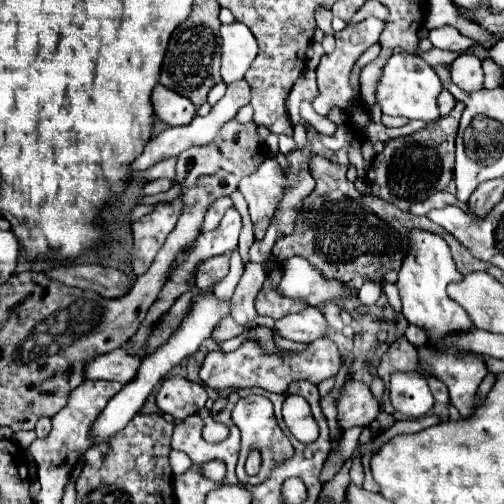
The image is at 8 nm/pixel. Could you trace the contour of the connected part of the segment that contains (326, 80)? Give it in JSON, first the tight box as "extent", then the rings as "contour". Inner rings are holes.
{"extent":[312,16,384,116],"contour":[[[370,16],[370,18],[366,18],[366,20],[358,22],[358,24],[348,22],[344,30],[336,32],[336,48],[334,48],[334,52],[328,54],[328,56],[322,56],[322,60],[320,60],[318,68],[316,68],[320,94],[316,96],[316,100],[312,102],[312,106],[314,106],[314,110],[316,110],[318,114],[326,116],[332,106],[340,106],[340,108],[344,108],[346,112],[352,112],[352,106],[354,106],[354,90],[352,90],[350,84],[348,84],[348,74],[350,74],[350,70],[352,70],[352,64],[360,58],[360,54],[362,54],[366,48],[370,48],[372,44],[378,42],[382,30],[384,30],[384,22],[378,20],[378,18],[374,18],[374,16]]]}

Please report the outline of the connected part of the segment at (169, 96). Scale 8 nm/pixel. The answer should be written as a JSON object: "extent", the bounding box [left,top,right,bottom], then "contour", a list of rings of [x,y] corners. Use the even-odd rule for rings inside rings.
{"extent":[152,84,196,126],"contour":[[[156,84],[152,90],[152,108],[154,114],[168,126],[184,126],[196,114],[196,108],[188,98],[164,88],[162,84]]]}

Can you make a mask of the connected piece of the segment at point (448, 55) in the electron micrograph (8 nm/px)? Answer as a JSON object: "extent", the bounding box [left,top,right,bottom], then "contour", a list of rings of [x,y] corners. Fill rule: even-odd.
{"extent":[416,48,458,66],"contour":[[[430,48],[430,50],[418,50],[416,52],[420,58],[424,58],[430,66],[438,66],[438,64],[450,64],[458,54],[456,52],[448,52],[448,50],[440,50],[440,48]]]}

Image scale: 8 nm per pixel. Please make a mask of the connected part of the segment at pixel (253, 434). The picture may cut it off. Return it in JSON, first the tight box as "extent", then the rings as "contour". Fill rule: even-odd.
{"extent":[232,394,292,485],"contour":[[[250,394],[246,398],[240,398],[234,406],[234,412],[232,412],[232,420],[234,424],[238,426],[240,430],[240,451],[236,464],[236,475],[240,483],[244,485],[258,485],[262,484],[270,474],[272,474],[272,468],[276,468],[276,464],[282,464],[284,460],[290,460],[292,458],[292,444],[290,440],[286,438],[286,434],[280,430],[278,422],[276,422],[276,416],[274,416],[274,408],[272,408],[272,402],[266,398],[266,396],[258,396],[258,394]],[[258,446],[260,452],[262,452],[262,466],[260,466],[260,472],[256,476],[249,476],[245,472],[246,454],[250,448]]]}

